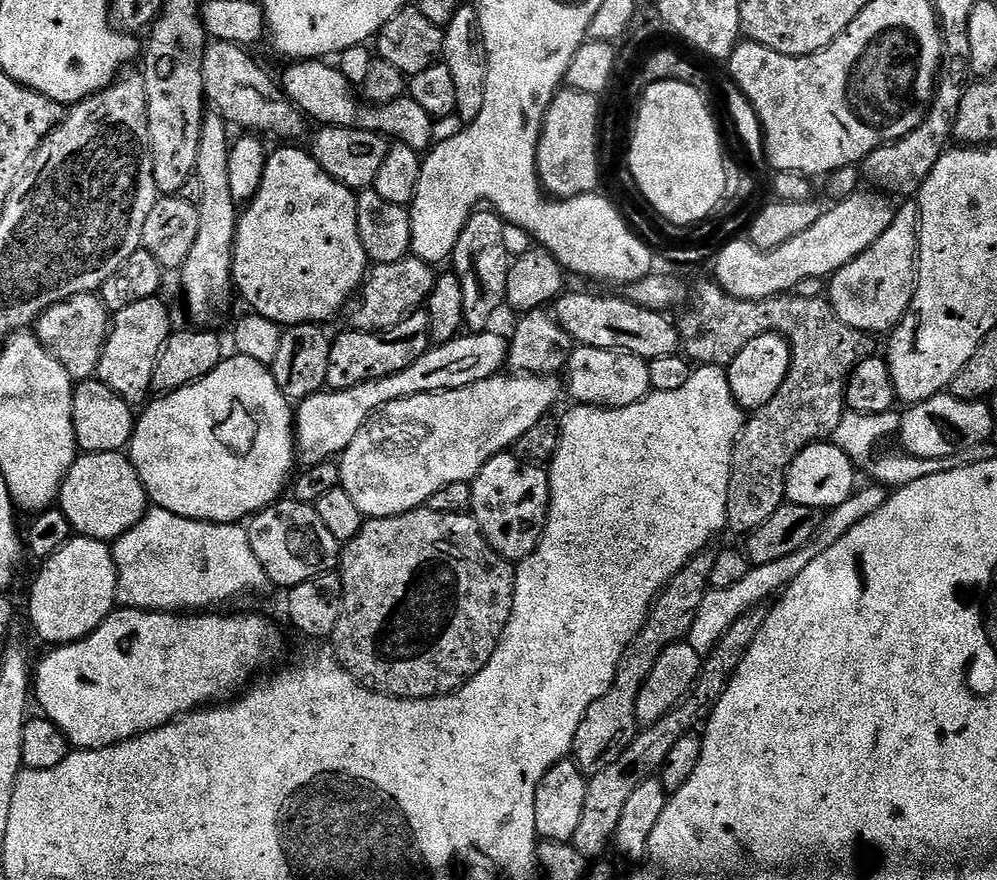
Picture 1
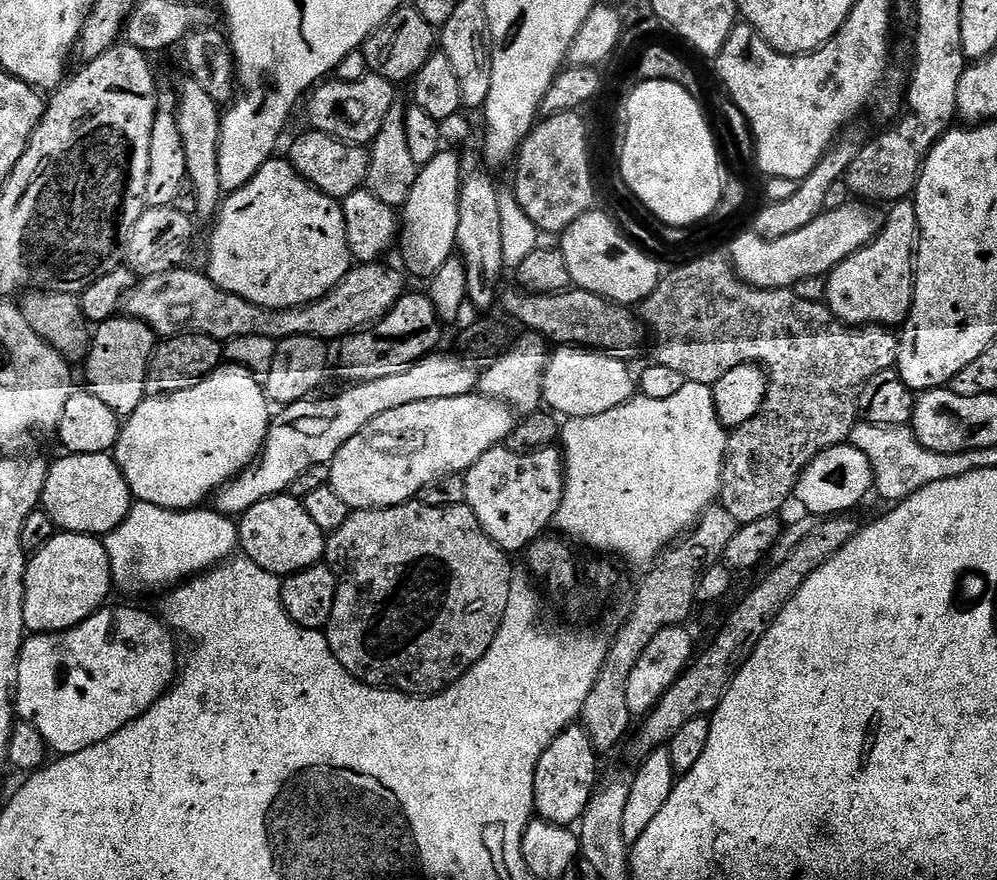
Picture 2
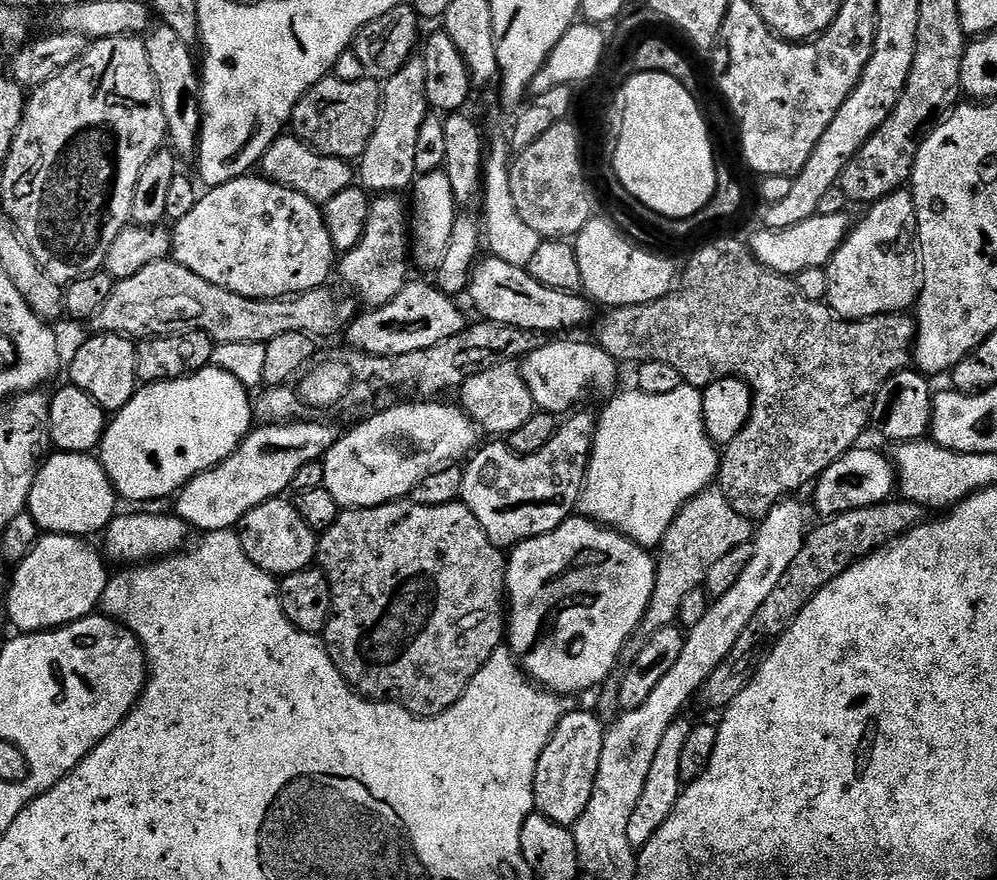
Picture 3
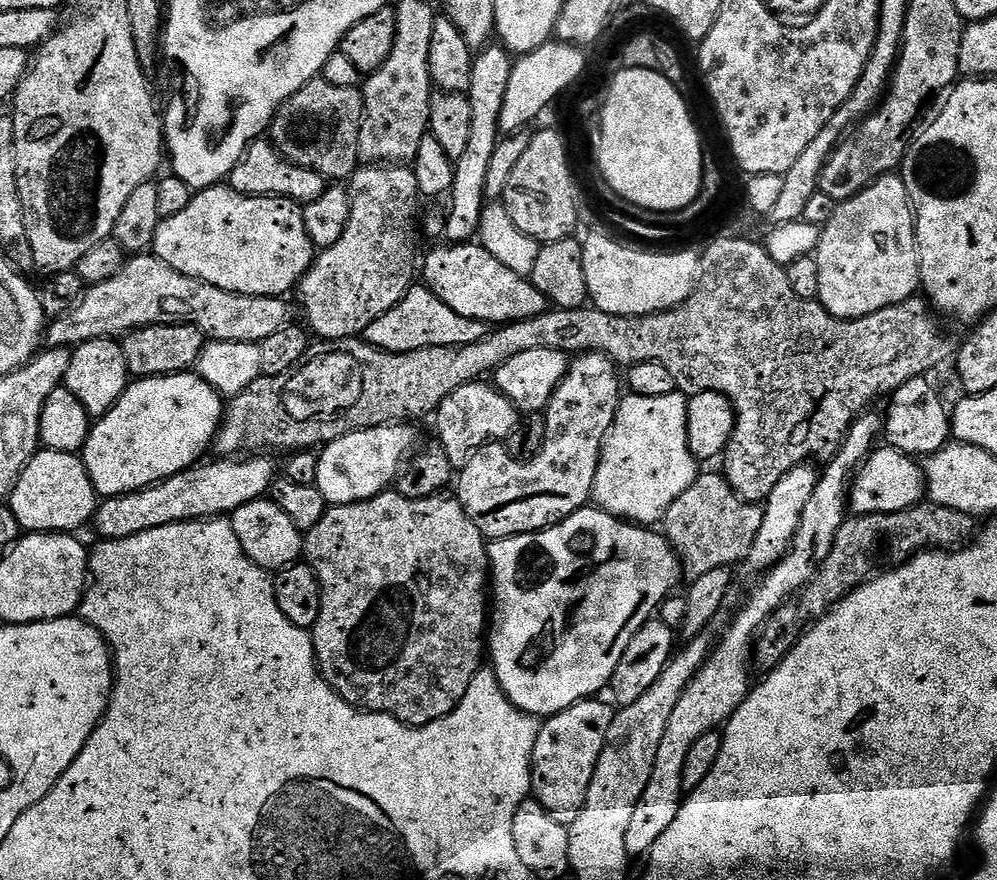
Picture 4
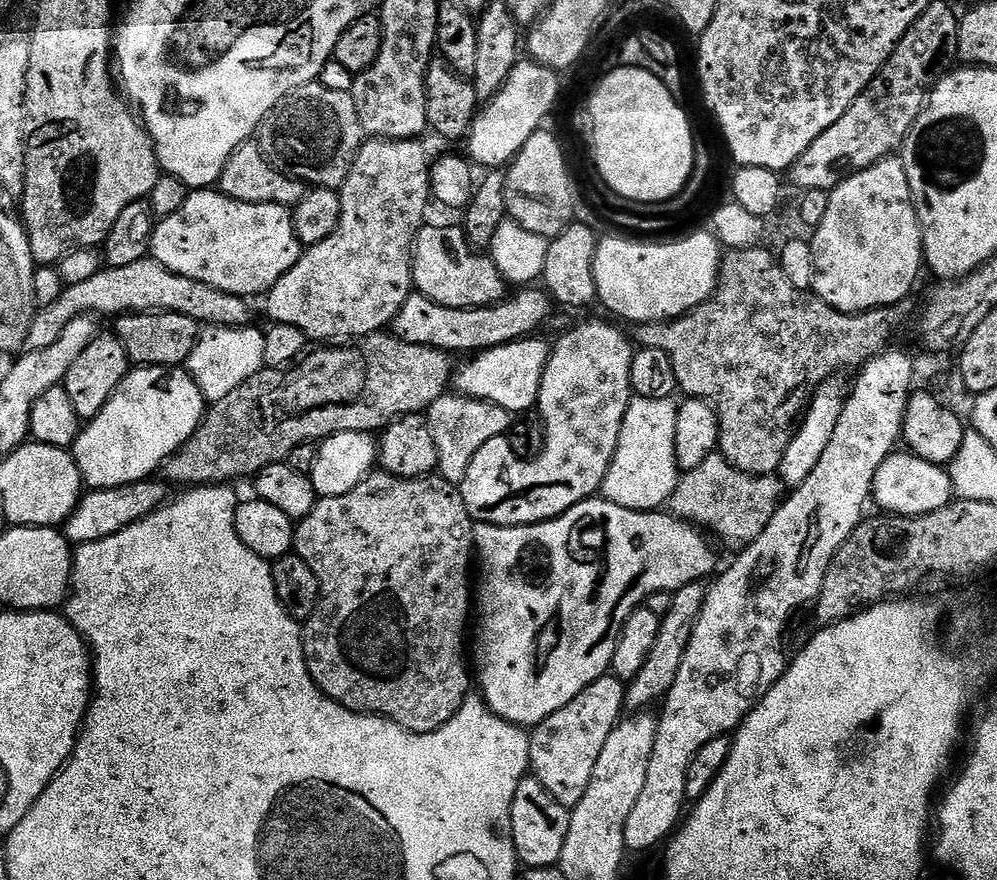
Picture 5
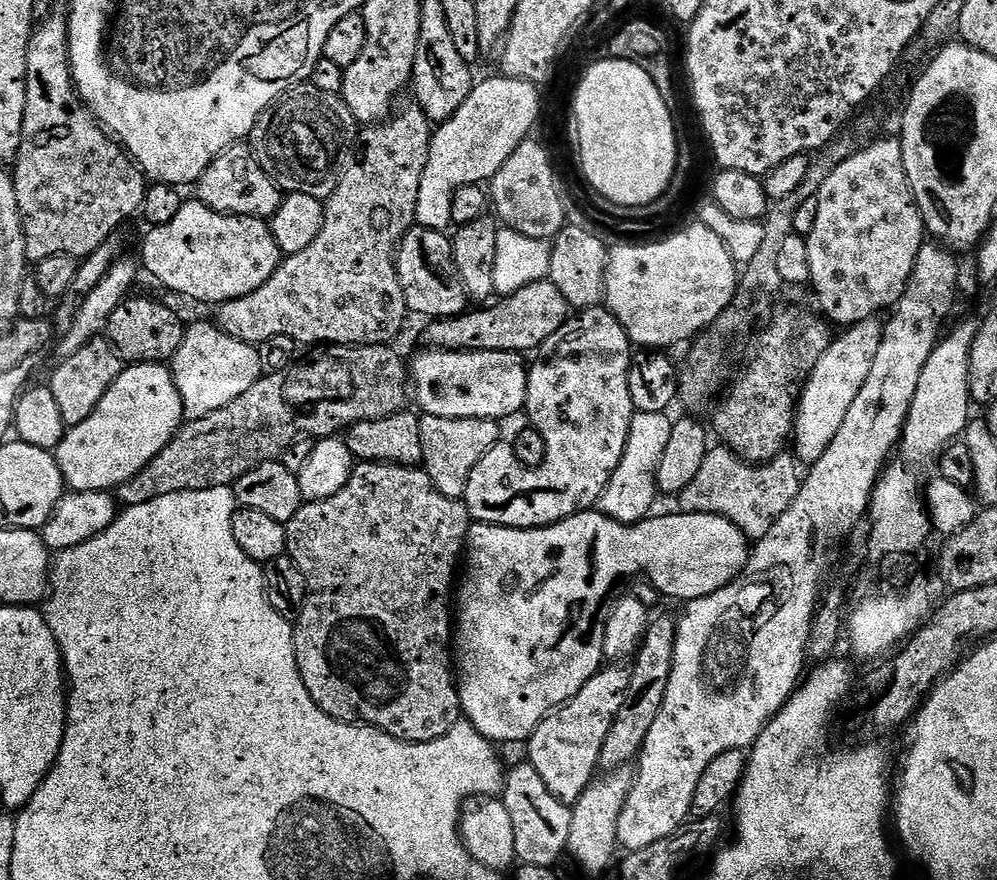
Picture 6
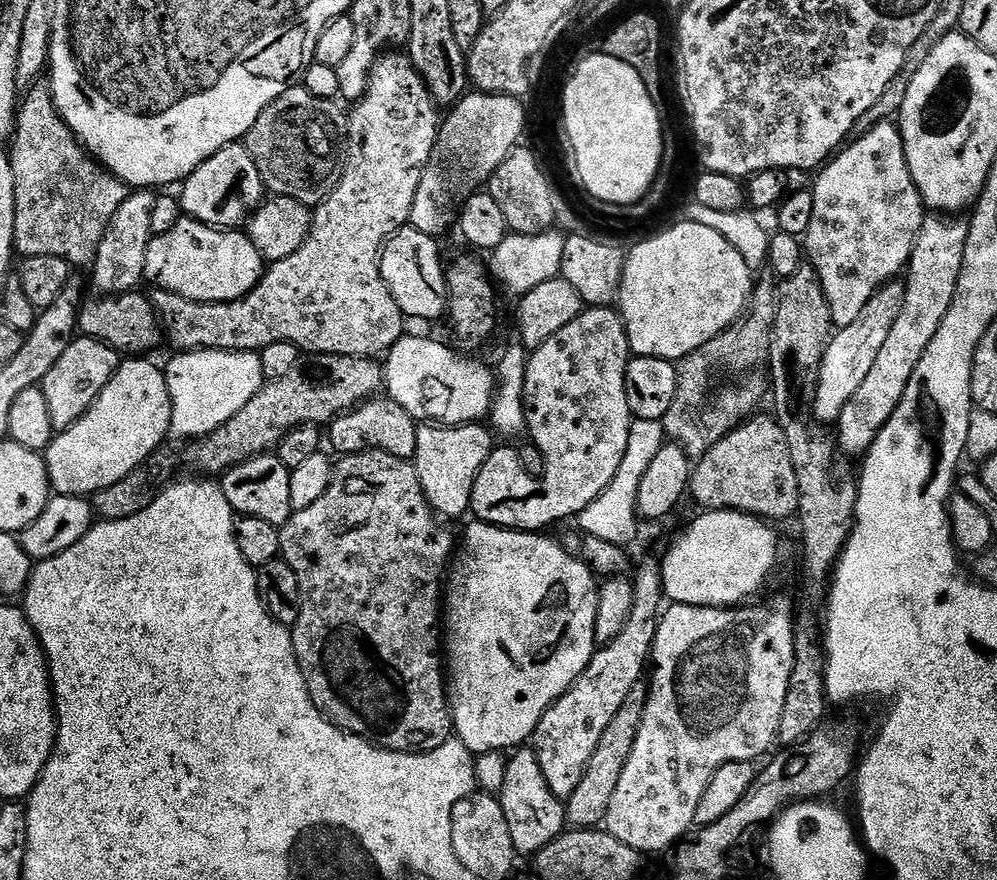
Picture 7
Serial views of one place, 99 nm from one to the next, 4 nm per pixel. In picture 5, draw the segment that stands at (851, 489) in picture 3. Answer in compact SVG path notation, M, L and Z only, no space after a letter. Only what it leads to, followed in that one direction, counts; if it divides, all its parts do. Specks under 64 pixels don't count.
M897 450L886 458L886 462L882 462L882 466L878 466L878 474L874 474L872 483L871 499L884 514L925 516L953 503L954 493L952 480L941 465L926 462L907 450Z

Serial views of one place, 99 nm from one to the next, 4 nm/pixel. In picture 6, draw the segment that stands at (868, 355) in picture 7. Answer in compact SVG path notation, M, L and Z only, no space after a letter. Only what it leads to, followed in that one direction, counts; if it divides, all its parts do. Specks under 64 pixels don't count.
M873 318L845 327L841 331L844 333L833 339L804 381L794 417L794 456L801 465L816 464L818 458L826 454L830 442L834 442L842 427L842 418L846 418L854 398L858 398L858 390L866 386L866 378L870 378L870 366L874 366L874 354L878 354L878 346L882 346L884 341L884 324L878 321Z

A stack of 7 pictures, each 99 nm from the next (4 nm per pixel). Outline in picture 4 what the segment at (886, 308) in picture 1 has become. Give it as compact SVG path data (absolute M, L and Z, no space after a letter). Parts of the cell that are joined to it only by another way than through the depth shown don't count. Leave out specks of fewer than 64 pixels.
M896 174L883 176L854 198L839 201L834 218L830 218L820 233L820 244L814 255L818 262L820 304L839 320L857 320L917 295L921 287L920 251L916 245L914 205L903 179Z

